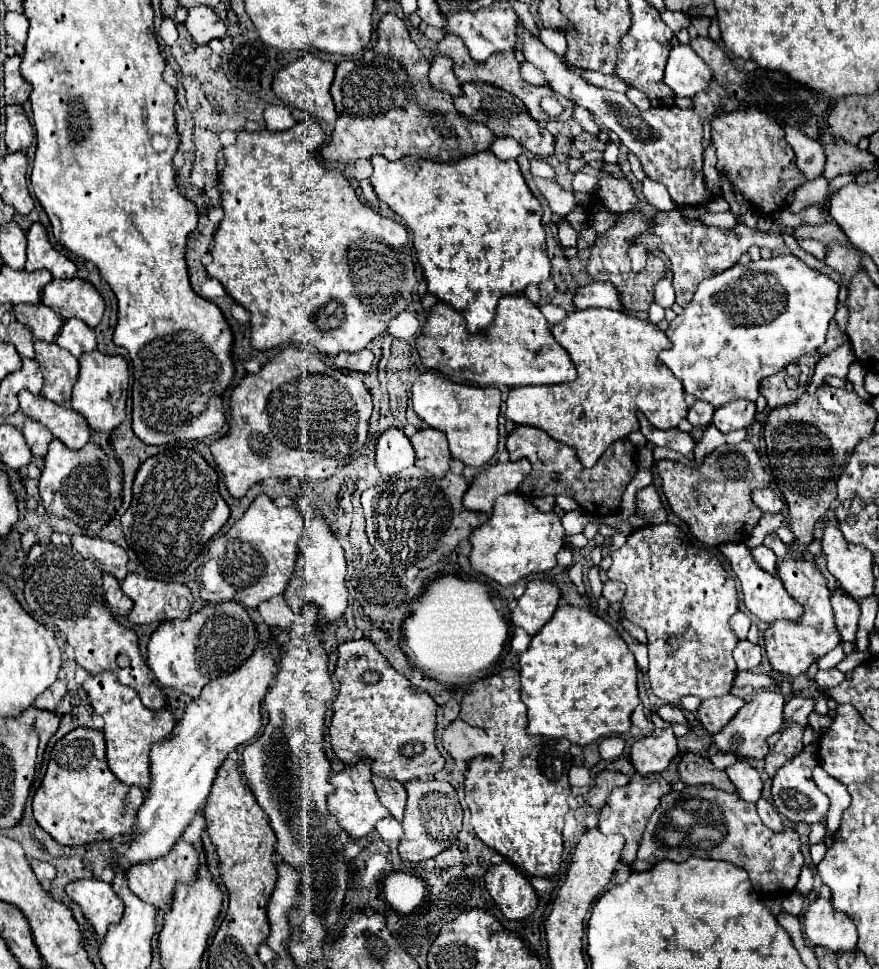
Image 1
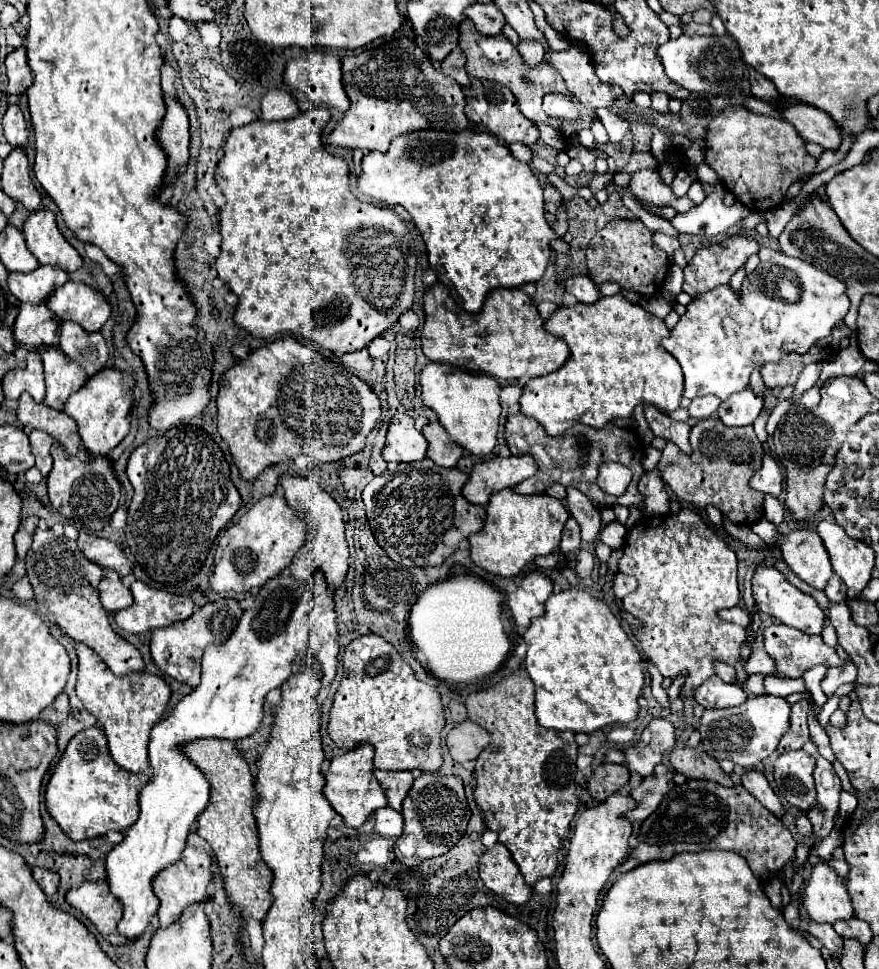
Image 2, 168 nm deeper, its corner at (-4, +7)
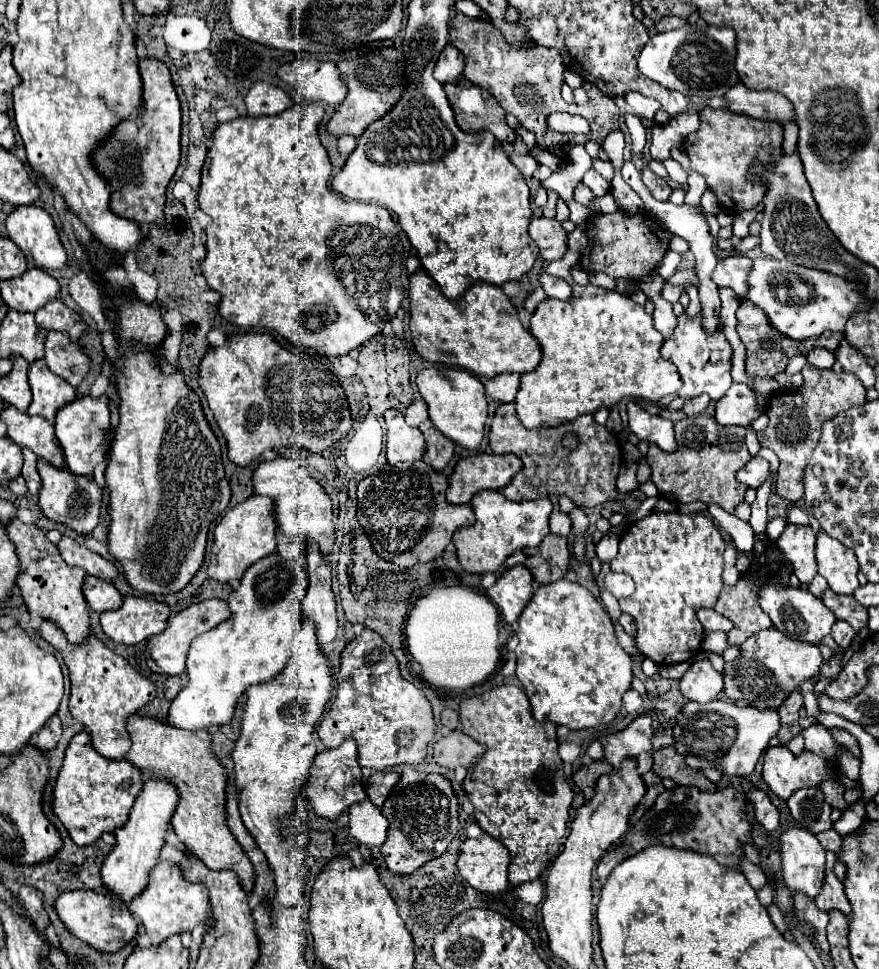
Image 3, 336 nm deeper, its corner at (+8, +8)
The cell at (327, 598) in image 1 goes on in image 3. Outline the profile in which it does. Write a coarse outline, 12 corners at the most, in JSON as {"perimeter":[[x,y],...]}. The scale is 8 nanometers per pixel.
{"perimeter":[[287,457],[253,473],[257,495],[273,499],[277,551],[323,557],[335,535],[331,499]]}

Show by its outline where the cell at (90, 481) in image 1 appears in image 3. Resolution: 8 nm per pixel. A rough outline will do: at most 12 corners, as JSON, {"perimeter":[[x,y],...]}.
{"perimeter":[[39,459],[39,507],[79,535],[99,525],[103,489]]}

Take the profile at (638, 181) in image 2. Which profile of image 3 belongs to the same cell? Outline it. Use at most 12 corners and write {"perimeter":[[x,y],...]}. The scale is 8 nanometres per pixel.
{"perimeter":[[645,167],[643,183],[657,201],[667,201],[673,189]]}

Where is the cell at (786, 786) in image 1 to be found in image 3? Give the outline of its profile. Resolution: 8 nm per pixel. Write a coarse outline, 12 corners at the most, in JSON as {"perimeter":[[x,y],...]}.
{"perimeter":[[769,747],[763,779],[781,799],[829,779],[859,785],[827,761],[787,747]]}

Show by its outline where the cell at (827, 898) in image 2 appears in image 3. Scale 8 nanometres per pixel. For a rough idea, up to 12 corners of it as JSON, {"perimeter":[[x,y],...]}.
{"perimeter":[[799,827],[785,829],[779,853],[787,889],[815,901],[825,849]]}

